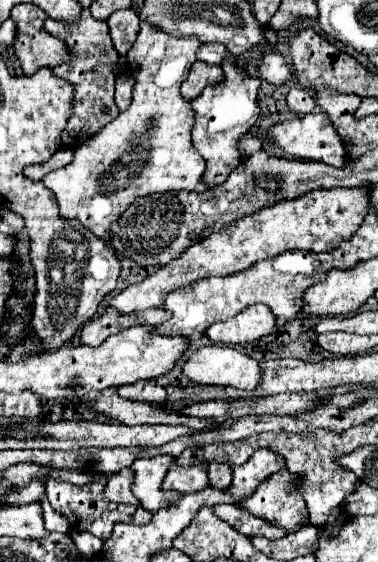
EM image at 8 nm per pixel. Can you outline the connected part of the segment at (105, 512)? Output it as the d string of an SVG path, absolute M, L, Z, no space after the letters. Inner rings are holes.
M96 472L96 478L94 482L90 482L88 486L72 486L68 482L56 482L56 480L48 480L46 482L46 496L52 504L52 508L60 514L64 514L70 522L70 528L72 530L78 530L78 532L90 532L98 538L104 538L108 540L110 534L112 534L112 528L116 522L130 522L130 524L148 524L152 518L138 518L138 516L132 516L132 508L124 508L120 504L114 504L114 502L108 502L104 498L104 486L106 486L106 476ZM120 510L124 512L120 516Z

